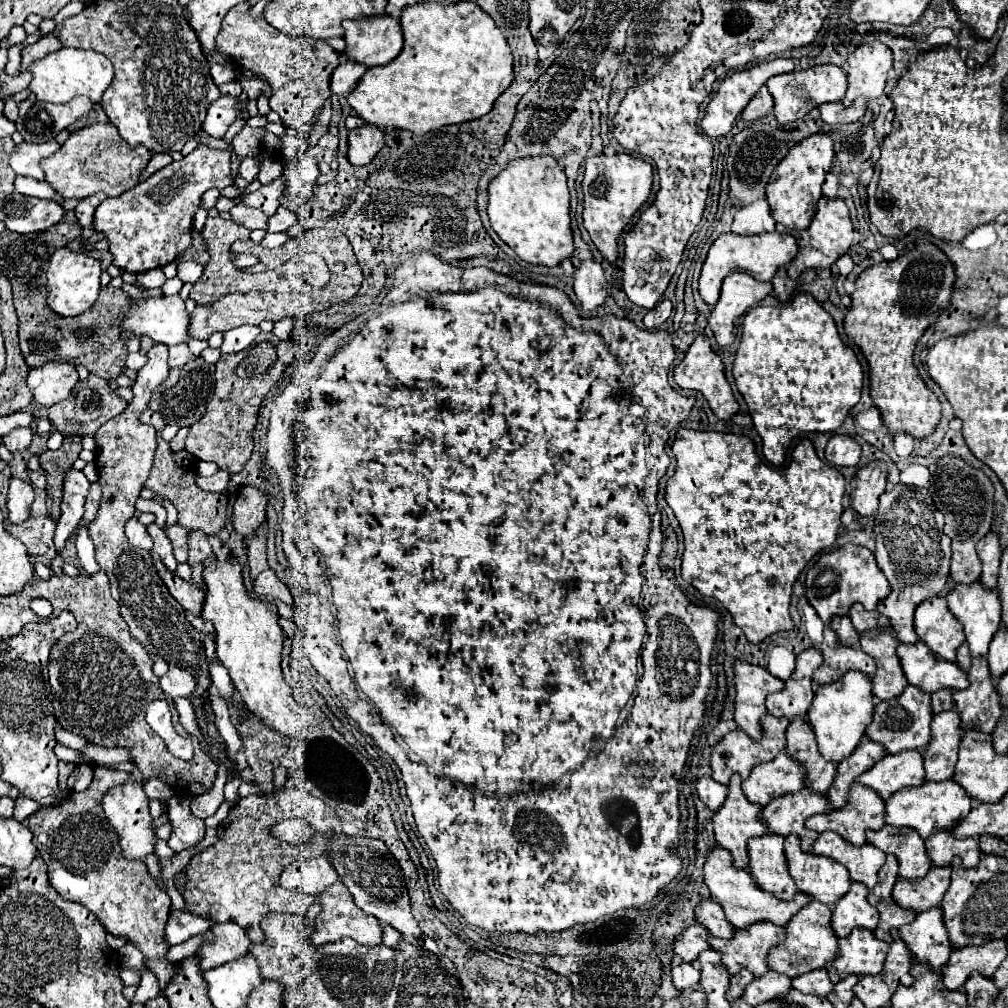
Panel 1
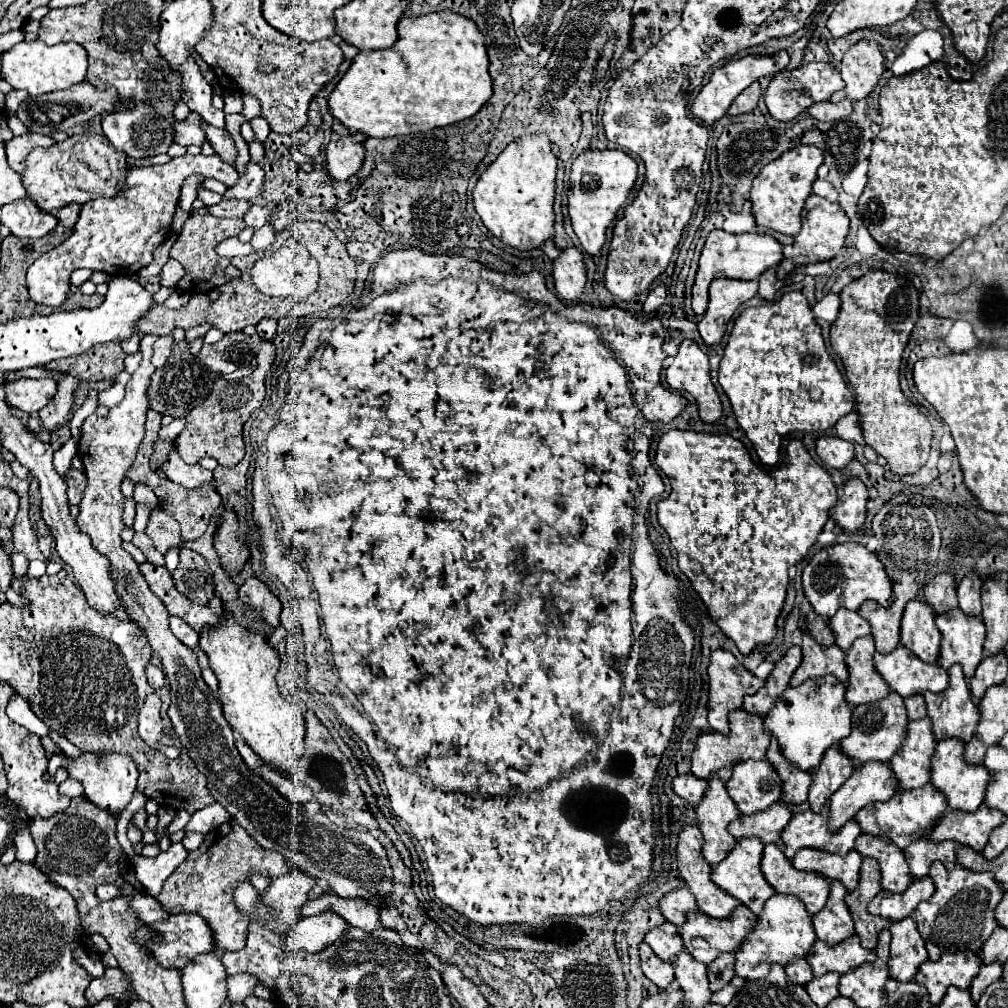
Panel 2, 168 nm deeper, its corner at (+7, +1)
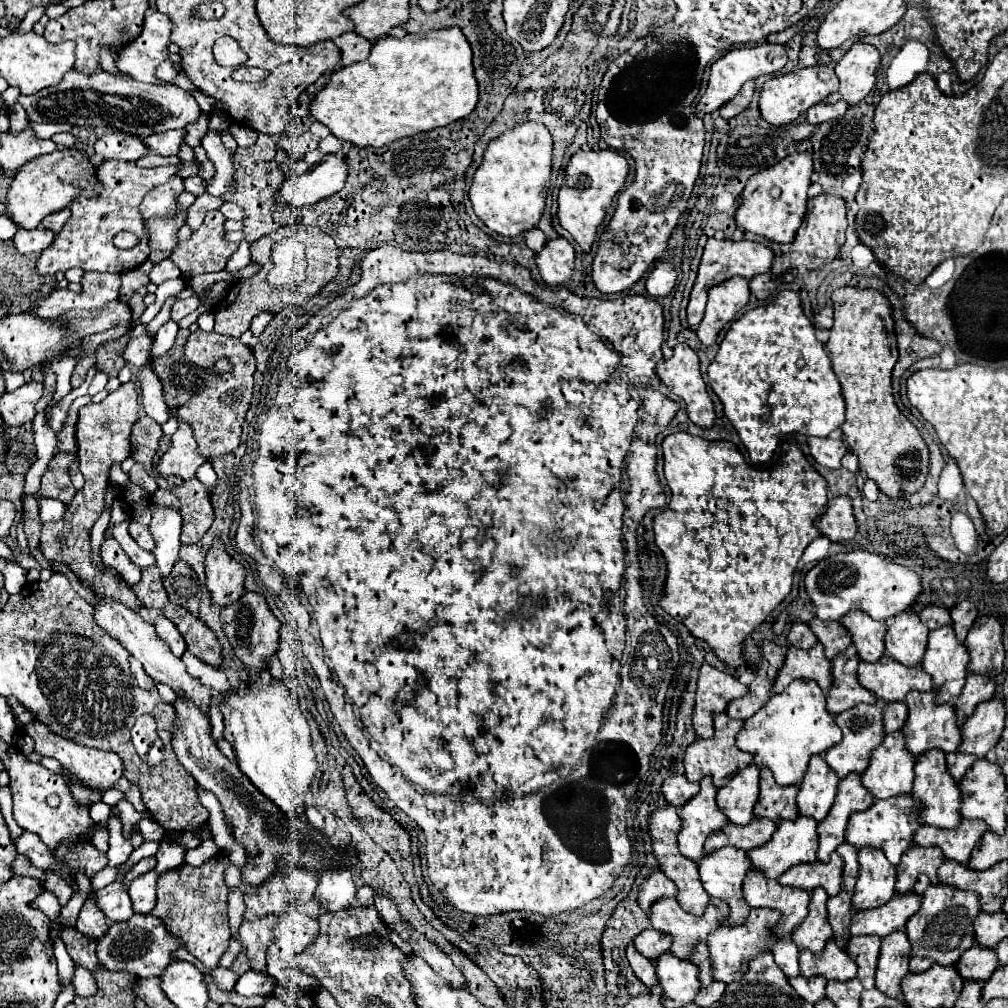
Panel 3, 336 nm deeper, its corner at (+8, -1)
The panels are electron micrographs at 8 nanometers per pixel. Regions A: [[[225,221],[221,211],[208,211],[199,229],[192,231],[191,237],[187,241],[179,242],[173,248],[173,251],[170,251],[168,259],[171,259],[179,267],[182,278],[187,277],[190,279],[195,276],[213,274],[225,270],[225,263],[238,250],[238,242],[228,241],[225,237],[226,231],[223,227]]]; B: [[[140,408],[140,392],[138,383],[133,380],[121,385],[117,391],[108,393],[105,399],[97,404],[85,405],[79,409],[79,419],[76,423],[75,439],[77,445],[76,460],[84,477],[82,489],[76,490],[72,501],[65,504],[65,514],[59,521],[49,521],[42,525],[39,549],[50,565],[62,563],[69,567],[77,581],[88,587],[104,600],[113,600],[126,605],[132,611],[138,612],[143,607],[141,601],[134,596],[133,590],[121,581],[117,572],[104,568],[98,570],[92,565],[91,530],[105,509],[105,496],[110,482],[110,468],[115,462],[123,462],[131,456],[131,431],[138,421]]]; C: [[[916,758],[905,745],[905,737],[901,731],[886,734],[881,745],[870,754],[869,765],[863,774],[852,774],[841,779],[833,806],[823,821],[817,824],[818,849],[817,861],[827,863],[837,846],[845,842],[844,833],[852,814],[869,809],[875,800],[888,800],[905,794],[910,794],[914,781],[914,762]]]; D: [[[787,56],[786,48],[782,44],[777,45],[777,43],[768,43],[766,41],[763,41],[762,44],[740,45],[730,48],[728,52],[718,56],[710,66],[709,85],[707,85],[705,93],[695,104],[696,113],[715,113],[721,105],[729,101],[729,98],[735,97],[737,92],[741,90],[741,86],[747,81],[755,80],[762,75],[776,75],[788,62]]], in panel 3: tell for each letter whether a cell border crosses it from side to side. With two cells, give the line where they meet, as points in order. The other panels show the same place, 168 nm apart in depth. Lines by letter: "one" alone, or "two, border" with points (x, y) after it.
A: one
B: one
C: two, border (860, 774), (858, 779), (861, 786), (874, 800)
D: one

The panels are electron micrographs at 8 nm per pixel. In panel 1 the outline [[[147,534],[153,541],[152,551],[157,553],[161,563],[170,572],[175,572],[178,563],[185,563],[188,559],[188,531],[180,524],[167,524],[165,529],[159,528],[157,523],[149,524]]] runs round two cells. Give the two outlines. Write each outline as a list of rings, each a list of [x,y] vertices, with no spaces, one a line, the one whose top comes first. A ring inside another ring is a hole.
[[[157,523],[149,524],[146,528],[147,534],[149,534],[154,544],[152,551],[157,553],[161,563],[165,564],[165,567],[170,572],[175,572],[178,562],[175,560],[172,544],[170,544],[169,538],[165,535],[164,529],[159,528]]]
[[[167,524],[165,535],[173,547],[173,554],[178,563],[185,563],[188,559],[188,531],[180,524]]]

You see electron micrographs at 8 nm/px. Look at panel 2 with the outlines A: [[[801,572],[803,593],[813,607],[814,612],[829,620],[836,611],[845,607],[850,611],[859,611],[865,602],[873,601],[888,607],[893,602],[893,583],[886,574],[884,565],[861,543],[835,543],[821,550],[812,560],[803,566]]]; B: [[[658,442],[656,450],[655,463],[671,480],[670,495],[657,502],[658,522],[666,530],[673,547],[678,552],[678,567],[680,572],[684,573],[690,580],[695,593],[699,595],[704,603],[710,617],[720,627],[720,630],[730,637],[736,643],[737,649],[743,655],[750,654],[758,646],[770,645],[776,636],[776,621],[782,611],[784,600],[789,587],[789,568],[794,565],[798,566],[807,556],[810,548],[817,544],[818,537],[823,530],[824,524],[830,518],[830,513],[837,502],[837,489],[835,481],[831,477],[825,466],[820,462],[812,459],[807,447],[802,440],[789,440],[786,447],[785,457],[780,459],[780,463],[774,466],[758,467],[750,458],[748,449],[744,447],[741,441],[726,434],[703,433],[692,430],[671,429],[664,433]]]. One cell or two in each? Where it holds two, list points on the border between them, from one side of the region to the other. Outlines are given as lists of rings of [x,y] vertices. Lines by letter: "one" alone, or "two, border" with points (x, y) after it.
A: one
B: one

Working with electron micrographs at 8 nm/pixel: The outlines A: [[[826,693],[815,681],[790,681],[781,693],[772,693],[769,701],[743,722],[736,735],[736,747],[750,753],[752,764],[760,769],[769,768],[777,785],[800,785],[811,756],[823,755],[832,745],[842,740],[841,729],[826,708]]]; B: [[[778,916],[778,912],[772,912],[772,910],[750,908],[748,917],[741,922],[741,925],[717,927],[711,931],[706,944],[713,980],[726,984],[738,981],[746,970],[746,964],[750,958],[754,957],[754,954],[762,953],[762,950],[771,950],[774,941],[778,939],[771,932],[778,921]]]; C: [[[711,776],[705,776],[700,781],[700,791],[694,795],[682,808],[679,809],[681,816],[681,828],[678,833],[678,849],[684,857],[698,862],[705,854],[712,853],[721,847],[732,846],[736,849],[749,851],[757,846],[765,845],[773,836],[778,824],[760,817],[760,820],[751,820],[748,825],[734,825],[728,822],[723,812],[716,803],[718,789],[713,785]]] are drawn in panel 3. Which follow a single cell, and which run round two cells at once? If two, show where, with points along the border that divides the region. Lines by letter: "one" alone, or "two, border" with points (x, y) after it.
A: one
B: one
C: two, border (728, 823), (713, 832), (704, 841), (702, 848), (705, 853)

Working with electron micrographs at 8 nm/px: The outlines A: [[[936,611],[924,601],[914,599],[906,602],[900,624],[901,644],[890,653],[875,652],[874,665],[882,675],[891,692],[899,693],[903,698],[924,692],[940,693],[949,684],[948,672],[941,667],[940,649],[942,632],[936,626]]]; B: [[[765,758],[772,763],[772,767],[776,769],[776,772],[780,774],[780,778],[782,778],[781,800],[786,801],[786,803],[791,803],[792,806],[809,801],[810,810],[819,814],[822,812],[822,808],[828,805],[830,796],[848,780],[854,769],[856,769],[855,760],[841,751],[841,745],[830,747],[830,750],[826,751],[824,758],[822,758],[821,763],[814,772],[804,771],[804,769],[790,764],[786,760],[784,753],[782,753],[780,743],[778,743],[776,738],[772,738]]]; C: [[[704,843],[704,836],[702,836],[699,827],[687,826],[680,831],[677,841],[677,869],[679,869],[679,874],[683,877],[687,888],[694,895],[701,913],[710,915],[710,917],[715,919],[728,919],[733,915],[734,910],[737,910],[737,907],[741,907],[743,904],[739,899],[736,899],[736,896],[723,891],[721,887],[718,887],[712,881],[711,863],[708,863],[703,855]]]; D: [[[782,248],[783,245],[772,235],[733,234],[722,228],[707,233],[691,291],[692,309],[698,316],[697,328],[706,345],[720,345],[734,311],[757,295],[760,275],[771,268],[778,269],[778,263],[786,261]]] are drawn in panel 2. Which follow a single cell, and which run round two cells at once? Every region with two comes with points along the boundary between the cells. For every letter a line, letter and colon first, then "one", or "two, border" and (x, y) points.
A: two, border (901, 644), (925, 662), (938, 664)
B: two, border (813, 772), (807, 791), (807, 800)
C: one
D: two, border (757, 280), (726, 276), (716, 277), (708, 287), (708, 302), (705, 310), (698, 317)

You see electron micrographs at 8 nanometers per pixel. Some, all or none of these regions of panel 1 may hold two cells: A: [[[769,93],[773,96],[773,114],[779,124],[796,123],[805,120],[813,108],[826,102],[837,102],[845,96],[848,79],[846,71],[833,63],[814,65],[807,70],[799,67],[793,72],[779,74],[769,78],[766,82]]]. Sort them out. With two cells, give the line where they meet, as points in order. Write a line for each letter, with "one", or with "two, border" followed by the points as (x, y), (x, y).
A: one

